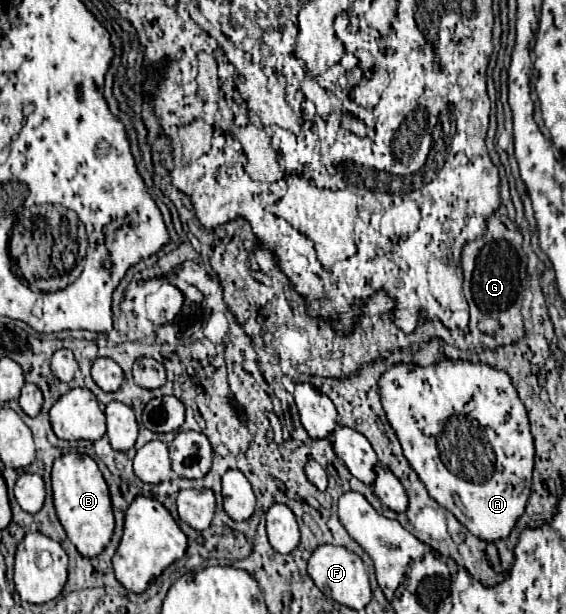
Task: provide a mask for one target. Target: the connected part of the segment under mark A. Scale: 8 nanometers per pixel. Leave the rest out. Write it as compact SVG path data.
M443 360L435 366L397 364L379 380L381 402L403 446L405 458L425 484L429 496L447 508L469 532L485 542L507 538L525 512L531 492L535 446L529 418L511 378L487 364Z

